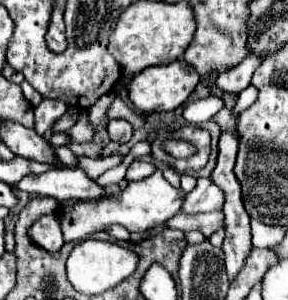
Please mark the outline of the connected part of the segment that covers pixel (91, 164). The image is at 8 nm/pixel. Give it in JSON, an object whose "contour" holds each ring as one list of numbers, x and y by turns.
{"contour":[[110,155,110,157,102,157,102,159,82,159,82,157,80,157,78,163,80,163,80,169,88,173,88,177,96,179,96,177,102,175,104,171,120,165,122,159,124,159,124,155]]}

